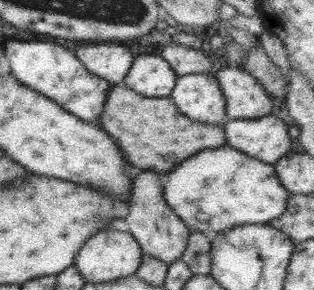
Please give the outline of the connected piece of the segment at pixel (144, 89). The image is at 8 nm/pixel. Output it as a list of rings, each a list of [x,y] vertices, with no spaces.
[[[140,55],[134,58],[122,85],[144,97],[168,98],[177,76],[161,55]]]

